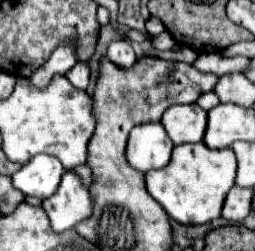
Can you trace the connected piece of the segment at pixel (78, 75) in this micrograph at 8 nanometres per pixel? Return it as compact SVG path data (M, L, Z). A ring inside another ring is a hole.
M88 61L76 63L76 65L66 73L66 77L70 79L70 83L74 83L74 87L86 89L88 83L90 83L90 67L88 67Z

